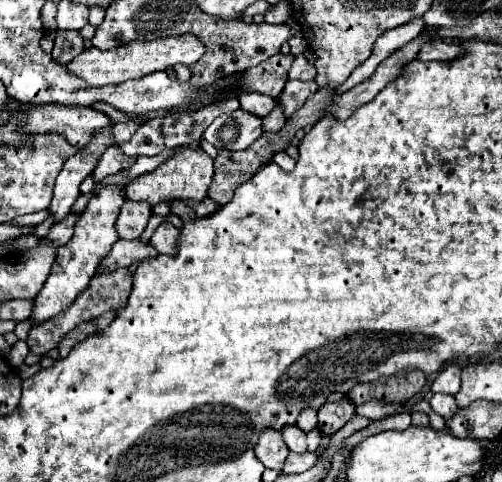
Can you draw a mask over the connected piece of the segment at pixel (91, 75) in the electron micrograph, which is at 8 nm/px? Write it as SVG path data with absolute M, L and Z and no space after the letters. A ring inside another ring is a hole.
M188 33L180 37L164 37L154 41L132 41L110 51L100 51L94 47L84 49L78 57L74 57L74 61L70 61L70 65L66 65L66 69L86 79L90 85L118 85L130 79L142 79L154 71L166 71L176 63L192 65L194 61L198 61L198 57L202 57L202 53L204 53L202 41Z

